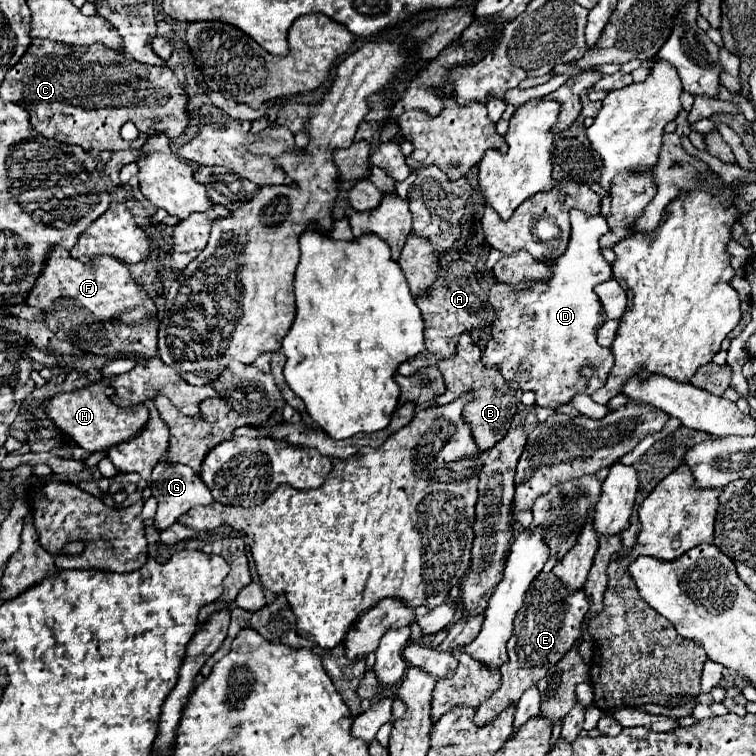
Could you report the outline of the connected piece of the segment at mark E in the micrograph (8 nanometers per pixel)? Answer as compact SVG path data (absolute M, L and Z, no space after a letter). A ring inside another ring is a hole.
M541 571L531 587L525 593L525 605L519 609L515 617L515 629L509 641L509 659L501 667L501 685L497 691L489 695L483 705L475 711L475 725L485 725L493 717L501 713L503 707L517 703L521 693L533 685L537 685L539 677L547 673L549 667L553 667L581 637L581 621L589 611L589 603L585 597L585 591L569 591L563 581L553 575L553 571L545 573Z

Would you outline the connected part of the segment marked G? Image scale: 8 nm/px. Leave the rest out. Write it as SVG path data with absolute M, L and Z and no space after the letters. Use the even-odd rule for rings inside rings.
M159 461L153 467L151 479L149 479L149 489L151 489L151 495L159 501L157 515L155 515L157 529L167 529L169 525L173 525L177 521L179 515L183 515L191 507L209 505L213 501L213 495L211 495L209 487L203 483L203 479L189 465L181 465L181 463L173 465L167 461Z

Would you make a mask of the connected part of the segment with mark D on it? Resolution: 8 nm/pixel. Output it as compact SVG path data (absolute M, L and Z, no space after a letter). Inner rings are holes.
M571 209L571 239L567 249L553 259L543 261L551 277L547 281L523 281L519 285L493 285L489 303L497 315L491 339L483 353L483 363L497 367L507 381L515 381L523 391L537 395L539 407L557 409L573 395L591 395L605 385L613 367L613 355L597 343L597 331L607 321L593 287L613 277L611 265L603 259L599 237L609 231L603 213L587 215ZM593 367L595 375L585 377L581 371Z

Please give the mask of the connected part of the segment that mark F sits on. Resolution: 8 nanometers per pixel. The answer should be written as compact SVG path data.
M53 247L25 303L33 307L45 305L49 329L81 351L99 355L157 355L157 309L141 285L135 283L129 269L115 257L99 255L89 263L81 263L67 249Z

